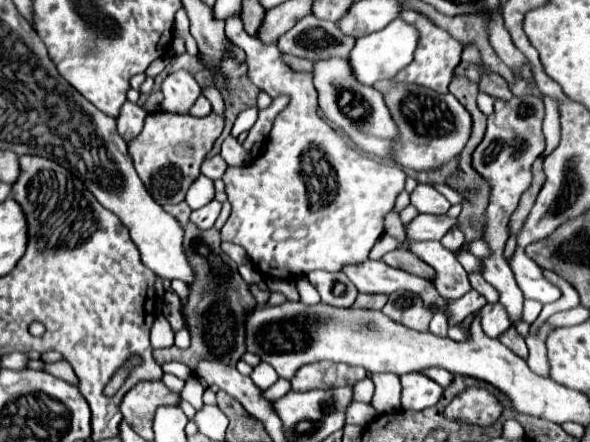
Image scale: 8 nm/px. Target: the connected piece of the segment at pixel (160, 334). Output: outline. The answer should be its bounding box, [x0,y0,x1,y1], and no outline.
[151,315,173,349]

